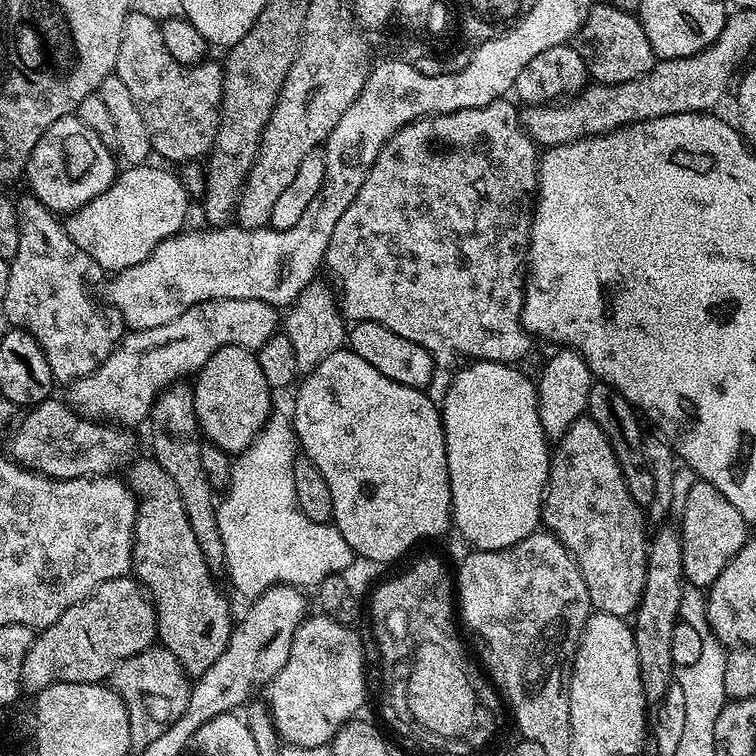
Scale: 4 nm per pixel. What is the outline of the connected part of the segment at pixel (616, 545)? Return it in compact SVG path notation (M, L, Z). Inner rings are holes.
M587 414L574 421L551 453L548 486L544 489L540 518L543 527L557 536L576 560L578 570L586 582L593 609L615 616L631 617L640 604L648 569L650 534L644 530L646 512L641 504L630 498L630 490L606 434L602 434L598 422L594 422Z

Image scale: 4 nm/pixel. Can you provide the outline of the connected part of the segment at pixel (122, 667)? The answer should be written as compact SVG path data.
M162 646L142 650L136 656L126 658L112 672L110 687L121 696L130 718L132 747L141 750L150 746L158 734L162 734L186 710L190 680L180 663Z

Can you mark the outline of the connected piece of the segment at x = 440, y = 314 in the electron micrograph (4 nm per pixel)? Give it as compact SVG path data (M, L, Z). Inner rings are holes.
M507 99L495 100L481 108L447 112L444 116L425 116L422 120L407 124L401 132L395 132L386 147L378 154L372 169L366 174L362 190L358 190L354 202L350 202L346 214L338 218L338 226L334 226L330 246L324 255L326 272L328 268L329 274L336 279L338 307L349 321L378 322L394 330L394 334L410 338L410 342L418 342L422 350L432 355L432 361L442 367L452 368L455 360L460 359L468 362L493 360L495 364L515 365L534 348L533 337L525 330L520 319L524 305L522 273L528 259L528 238L532 234L534 201L540 183L541 153L536 141L531 140L524 131L517 109L512 109L508 103Z

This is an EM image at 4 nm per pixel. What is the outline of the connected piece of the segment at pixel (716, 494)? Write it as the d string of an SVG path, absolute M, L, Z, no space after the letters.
M697 479L696 484L690 486L690 494L686 494L686 502L684 507L679 509L678 516L684 579L693 588L707 590L750 539L749 521L745 520L742 514L738 514L738 510L734 510L731 502L726 502L726 494L701 479Z

